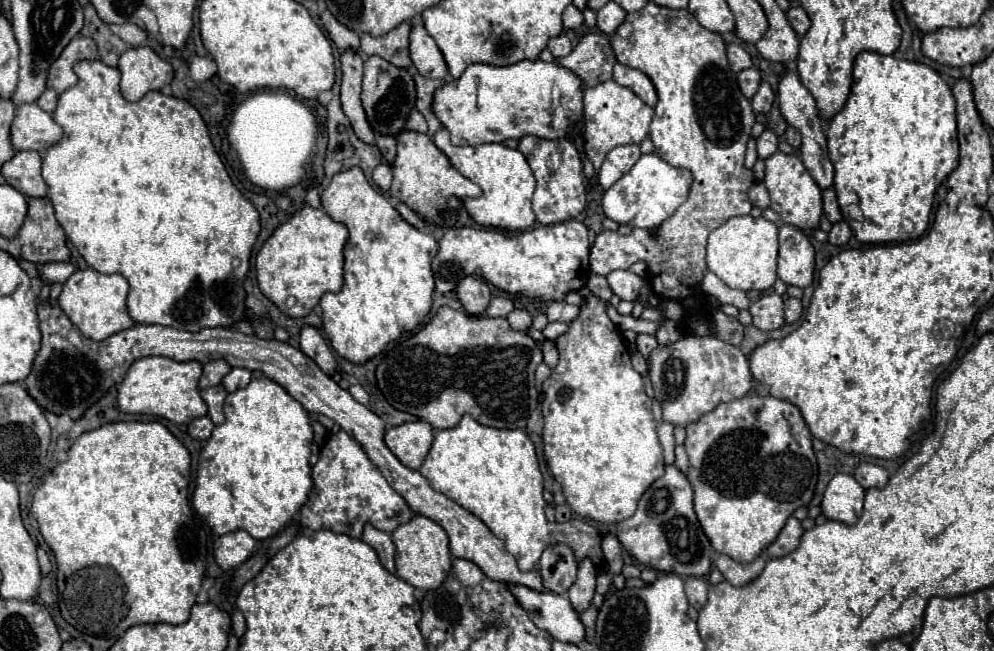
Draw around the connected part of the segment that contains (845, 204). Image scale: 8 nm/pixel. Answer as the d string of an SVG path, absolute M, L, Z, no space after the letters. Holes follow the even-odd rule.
M862 51L856 61L854 61L854 83L850 97L844 105L844 109L834 115L830 129L828 129L828 153L834 163L834 189L838 195L838 203L842 209L844 219L852 227L854 235L862 243L896 243L896 241L914 241L922 237L928 230L928 219L932 211L932 199L936 193L936 187L956 169L958 165L958 135L956 135L956 107L954 107L954 97L948 87L948 83L940 77L938 71L932 67L920 63L920 61L904 61L896 59L892 55L880 55L874 51ZM854 207L860 209L862 215L854 217Z

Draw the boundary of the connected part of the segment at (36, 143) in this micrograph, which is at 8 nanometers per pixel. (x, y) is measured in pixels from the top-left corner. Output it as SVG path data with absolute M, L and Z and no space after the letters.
M26 103L16 109L12 123L12 145L16 151L48 151L62 139L62 129L54 117L42 111L36 103Z

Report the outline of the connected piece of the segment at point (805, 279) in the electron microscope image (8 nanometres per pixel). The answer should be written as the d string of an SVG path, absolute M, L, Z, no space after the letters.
M780 225L778 243L778 277L786 285L808 287L814 277L814 247L808 237L792 225Z

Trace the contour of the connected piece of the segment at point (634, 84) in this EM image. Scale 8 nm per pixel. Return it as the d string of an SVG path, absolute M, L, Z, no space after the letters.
M616 63L616 65L614 65L614 81L616 81L618 85L622 85L622 87L632 89L646 105L650 105L650 107L656 105L656 101L658 101L656 89L654 89L654 85L652 85L652 81L648 79L646 73Z

